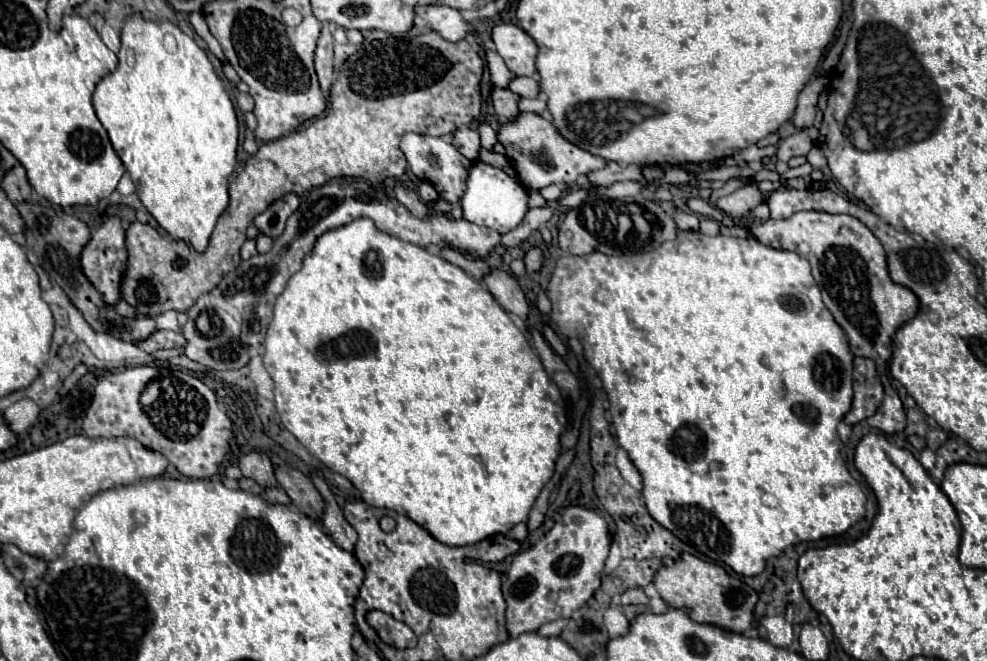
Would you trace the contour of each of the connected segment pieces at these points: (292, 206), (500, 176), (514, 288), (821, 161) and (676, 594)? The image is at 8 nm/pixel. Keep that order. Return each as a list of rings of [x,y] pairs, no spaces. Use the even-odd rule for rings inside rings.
[[[288,193],[282,199],[274,201],[264,213],[260,213],[254,219],[254,225],[260,229],[262,235],[278,237],[284,231],[286,219],[296,211],[296,207],[298,207],[298,197],[294,193]]]
[[[474,163],[470,167],[468,179],[466,179],[466,191],[460,199],[464,221],[496,229],[498,233],[508,233],[518,227],[518,223],[524,219],[528,211],[526,201],[528,201],[526,187],[516,177],[510,177],[502,169],[496,169],[484,163]]]
[[[492,269],[482,277],[486,289],[496,297],[496,301],[510,313],[516,313],[520,319],[528,315],[528,303],[516,279],[502,269]]]
[[[812,147],[810,153],[806,155],[806,159],[808,159],[808,163],[810,163],[814,169],[820,169],[820,171],[826,169],[826,157],[824,157],[824,153],[822,153],[818,147]]]
[[[684,553],[674,565],[662,567],[654,575],[654,585],[670,607],[684,609],[698,623],[718,625],[734,633],[744,633],[752,625],[758,594],[744,581],[740,581],[738,577],[730,577],[722,567],[714,563]]]

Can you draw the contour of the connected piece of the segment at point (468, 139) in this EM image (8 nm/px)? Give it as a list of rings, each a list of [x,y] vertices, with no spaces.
[[[462,127],[458,131],[454,131],[454,139],[452,145],[470,161],[478,159],[478,149],[480,149],[480,137],[478,131],[472,131],[468,127]]]

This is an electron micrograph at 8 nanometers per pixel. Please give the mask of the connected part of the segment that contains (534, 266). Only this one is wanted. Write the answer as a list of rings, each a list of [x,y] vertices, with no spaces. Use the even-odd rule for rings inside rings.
[[[530,247],[524,255],[524,265],[526,265],[526,273],[528,275],[534,275],[542,269],[542,263],[544,263],[544,253],[540,247]]]

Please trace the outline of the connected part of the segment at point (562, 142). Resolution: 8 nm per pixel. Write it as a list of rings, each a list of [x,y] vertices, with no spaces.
[[[520,113],[516,115],[516,119],[512,119],[512,123],[502,123],[498,127],[498,141],[504,145],[506,157],[516,169],[518,179],[530,189],[542,189],[552,183],[570,185],[576,181],[576,177],[606,165],[604,159],[568,143],[564,137],[560,137],[550,121],[542,119],[536,113]]]

